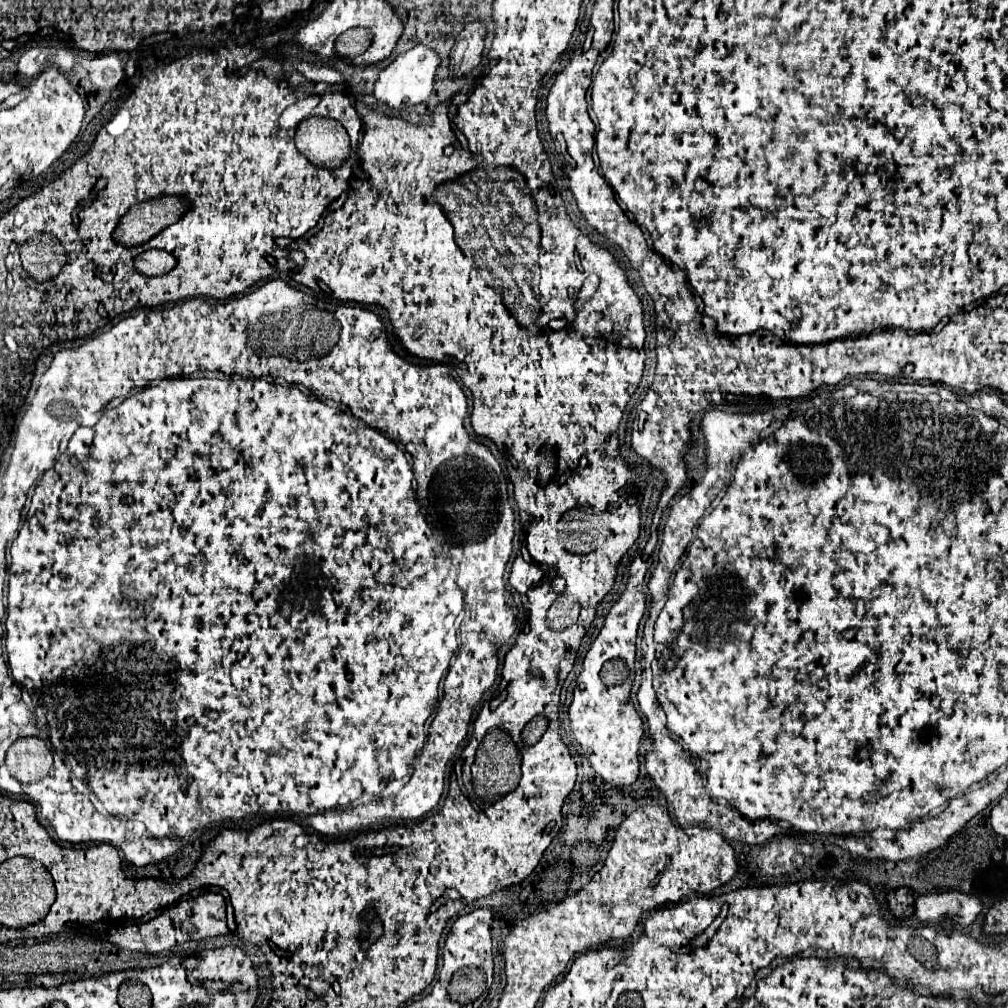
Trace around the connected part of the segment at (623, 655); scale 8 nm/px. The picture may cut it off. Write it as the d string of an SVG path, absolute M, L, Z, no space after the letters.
M634 559L630 565L630 579L620 595L620 599L612 605L606 621L592 641L586 657L584 667L578 677L584 683L582 689L574 691L574 699L568 707L570 727L574 739L584 747L592 769L614 787L632 785L638 779L638 745L644 733L642 719L630 698L630 692L635 680L634 659L636 659L636 631L640 619L646 611L644 601L644 577L646 577L646 563Z

